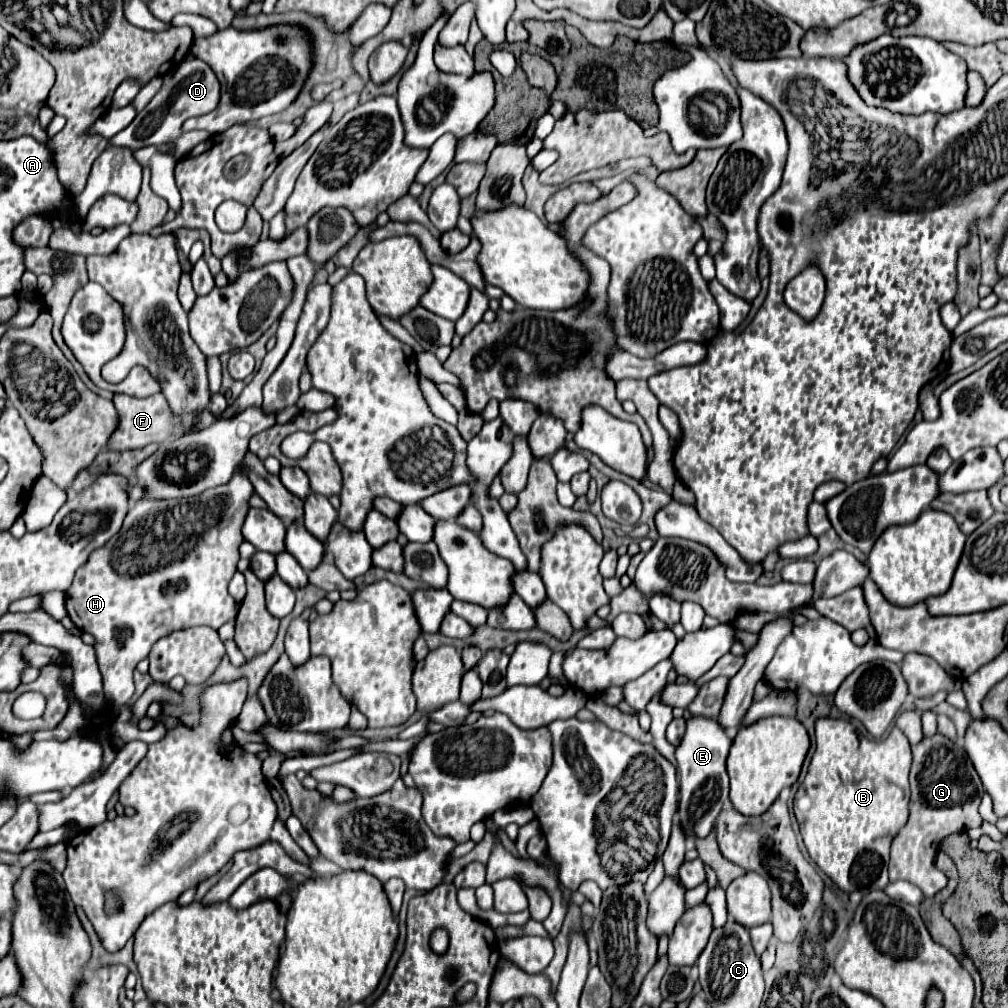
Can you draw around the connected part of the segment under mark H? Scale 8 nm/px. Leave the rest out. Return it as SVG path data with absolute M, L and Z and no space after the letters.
M238 468L224 486L210 488L198 498L182 500L138 500L128 512L124 526L102 548L94 550L84 566L78 568L70 594L66 592L66 608L78 630L94 636L96 658L104 676L104 693L114 706L128 704L134 694L136 664L148 658L152 644L174 630L190 626L220 628L236 618L238 602L228 594L228 580L236 574L240 560L240 544L244 542L242 524L250 508L250 496L256 494L244 468Z

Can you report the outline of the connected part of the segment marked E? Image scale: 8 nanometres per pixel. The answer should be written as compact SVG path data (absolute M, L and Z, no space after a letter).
M690 716L686 720L686 732L676 746L678 776L680 776L680 810L676 818L680 820L684 832L690 836L706 836L716 822L722 802L728 800L728 774L726 774L726 756L732 746L732 736L726 728L720 726L716 718Z

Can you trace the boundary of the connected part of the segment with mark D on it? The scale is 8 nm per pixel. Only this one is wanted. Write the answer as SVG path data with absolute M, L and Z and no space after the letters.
M202 60L182 62L178 66L178 70L164 76L164 86L156 94L156 100L152 100L136 116L136 120L132 120L132 124L128 128L124 128L122 132L118 132L110 142L114 146L126 146L132 152L138 148L144 148L144 146L160 146L164 142L174 142L176 150L173 155L180 160L188 155L194 146L211 137L208 132L203 130L194 130L198 132L184 134L180 130L182 122L190 116L200 116L200 114L212 112L218 106L218 102L220 102L220 82L216 80L216 74L212 72L212 68L208 68L208 64L204 64Z

